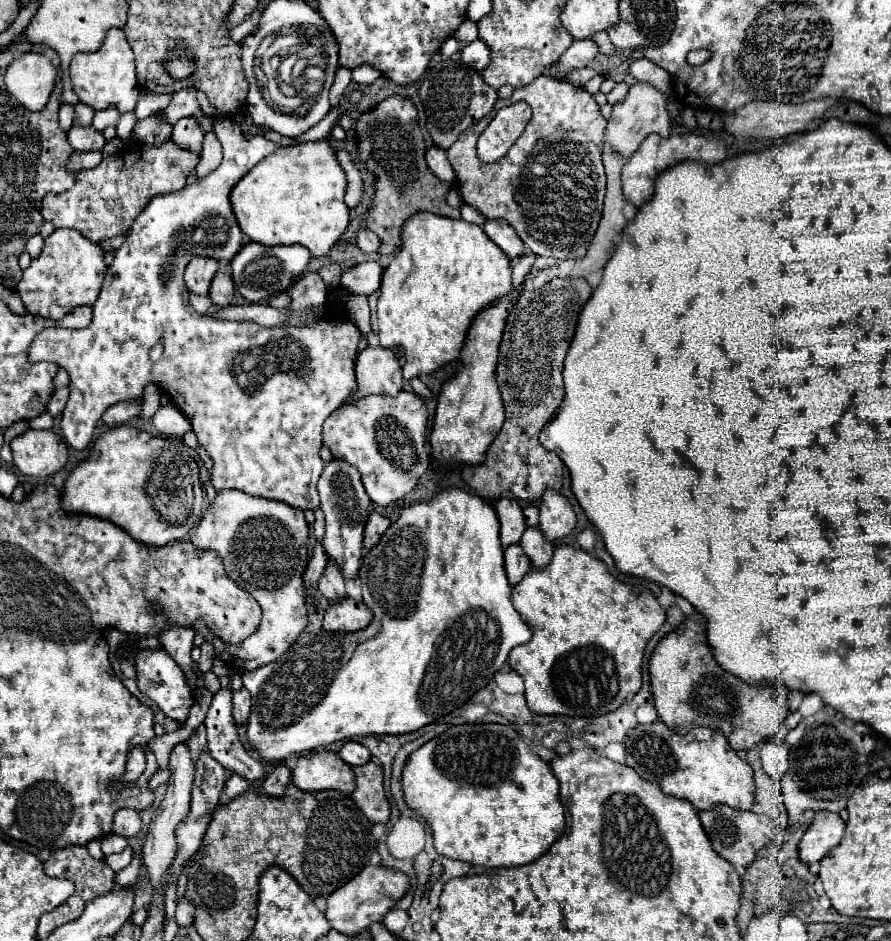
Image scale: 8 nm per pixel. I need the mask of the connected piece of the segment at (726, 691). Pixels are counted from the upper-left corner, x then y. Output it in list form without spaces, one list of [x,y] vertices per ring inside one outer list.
[[[693,613],[655,647],[649,661],[649,677],[657,715],[679,735],[687,735],[695,727],[711,727],[721,731],[735,751],[749,751],[771,739],[785,721],[785,691],[779,685],[749,685],[721,669],[711,655],[705,629],[707,619],[701,613]]]

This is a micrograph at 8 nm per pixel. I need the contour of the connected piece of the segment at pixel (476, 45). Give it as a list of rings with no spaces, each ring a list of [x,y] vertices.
[[[475,39],[473,43],[469,43],[461,49],[461,61],[471,69],[481,71],[489,63],[489,47],[485,43],[481,43],[479,39]]]

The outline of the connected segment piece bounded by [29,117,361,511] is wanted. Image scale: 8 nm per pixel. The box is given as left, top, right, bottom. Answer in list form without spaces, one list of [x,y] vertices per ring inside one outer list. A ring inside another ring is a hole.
[[[221,117],[221,119],[215,119],[215,125],[213,125],[213,131],[217,135],[217,139],[221,141],[223,145],[223,161],[221,165],[211,171],[209,175],[205,175],[203,179],[197,179],[193,181],[191,185],[187,185],[185,189],[181,191],[175,191],[175,193],[167,193],[167,195],[159,195],[159,197],[153,197],[153,201],[149,201],[149,205],[145,207],[145,211],[137,217],[137,221],[133,223],[131,227],[131,233],[125,241],[123,247],[119,247],[115,251],[115,261],[109,265],[107,273],[105,273],[105,281],[103,281],[99,297],[93,305],[93,321],[87,329],[75,330],[75,333],[68,333],[68,329],[63,327],[47,327],[43,329],[35,339],[33,343],[29,345],[29,361],[35,363],[35,359],[41,359],[41,361],[53,361],[57,363],[59,367],[67,369],[69,375],[71,375],[71,397],[69,397],[69,403],[63,411],[63,417],[61,417],[61,429],[63,429],[63,435],[65,435],[65,441],[73,447],[73,449],[79,449],[83,451],[89,441],[93,439],[93,429],[97,425],[97,421],[101,419],[103,411],[115,403],[121,403],[121,401],[139,401],[143,397],[143,391],[149,383],[161,387],[169,397],[171,401],[175,403],[175,407],[193,423],[193,433],[197,435],[197,441],[199,445],[207,451],[207,455],[211,457],[213,461],[213,473],[211,473],[211,479],[213,479],[213,487],[217,491],[223,491],[223,489],[239,489],[247,495],[253,495],[253,497],[265,497],[265,499],[273,499],[273,501],[281,501],[281,503],[287,503],[289,507],[293,509],[299,509],[299,511],[307,511],[307,509],[315,509],[319,507],[319,495],[317,495],[317,481],[321,477],[321,471],[323,471],[323,461],[319,457],[319,449],[321,449],[321,425],[323,421],[355,391],[355,357],[353,353],[357,353],[357,341],[361,337],[357,325],[353,321],[347,321],[347,319],[337,319],[337,321],[327,321],[325,325],[315,325],[313,329],[297,329],[293,325],[287,325],[287,327],[271,327],[271,329],[265,329],[257,323],[251,323],[251,321],[221,321],[221,319],[213,319],[209,315],[199,315],[191,305],[189,305],[189,291],[185,287],[185,281],[183,281],[183,273],[185,273],[185,267],[189,265],[189,261],[195,257],[195,255],[203,255],[203,257],[213,257],[217,261],[231,261],[237,251],[243,247],[243,233],[239,229],[239,223],[235,219],[235,213],[231,209],[231,203],[229,203],[229,193],[231,189],[237,185],[237,181],[247,173],[251,171],[267,153],[273,153],[273,149],[277,147],[273,141],[267,141],[265,137],[257,135],[253,137],[251,141],[245,141],[243,135],[241,135],[241,127],[237,123],[233,123],[231,119],[227,117]],[[153,349],[159,349],[161,355],[159,357],[153,357]]]

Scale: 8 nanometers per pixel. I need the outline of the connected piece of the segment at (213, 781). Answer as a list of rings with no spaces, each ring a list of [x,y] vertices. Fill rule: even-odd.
[[[203,753],[195,763],[195,779],[193,779],[193,791],[191,791],[191,811],[185,817],[185,821],[177,827],[177,855],[169,867],[169,873],[179,875],[183,863],[201,847],[201,839],[207,831],[207,825],[211,823],[211,815],[219,805],[219,795],[227,779],[227,769],[221,767],[209,753]]]

